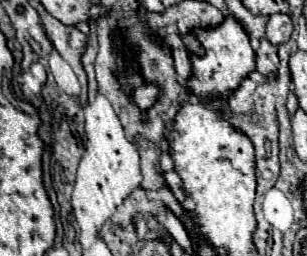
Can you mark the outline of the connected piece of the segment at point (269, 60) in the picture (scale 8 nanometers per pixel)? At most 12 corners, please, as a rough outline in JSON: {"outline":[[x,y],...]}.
{"outline":[[261,39],[257,69],[275,77],[279,67],[277,47]]}

